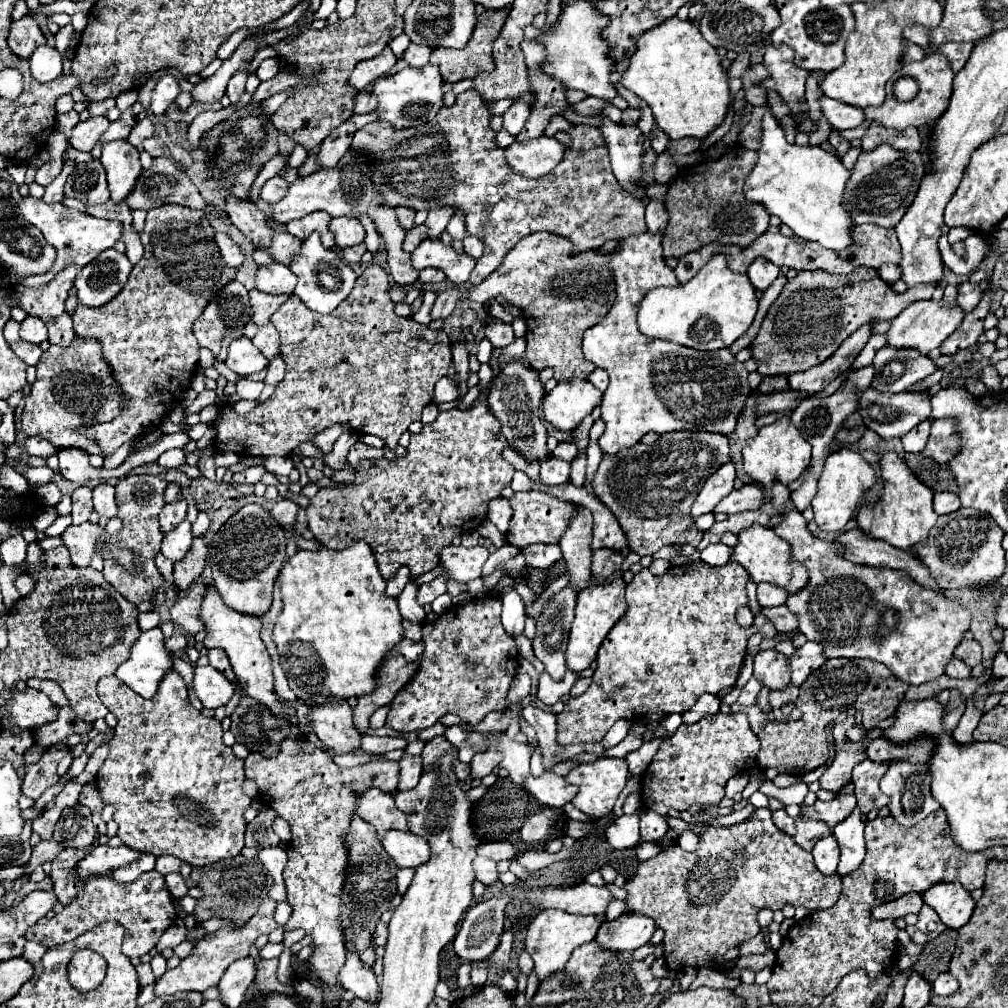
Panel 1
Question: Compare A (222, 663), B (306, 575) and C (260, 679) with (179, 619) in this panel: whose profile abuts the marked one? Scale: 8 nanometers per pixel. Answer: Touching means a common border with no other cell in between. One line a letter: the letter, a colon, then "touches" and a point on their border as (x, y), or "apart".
A: apart
B: apart
C: touches (200, 608)

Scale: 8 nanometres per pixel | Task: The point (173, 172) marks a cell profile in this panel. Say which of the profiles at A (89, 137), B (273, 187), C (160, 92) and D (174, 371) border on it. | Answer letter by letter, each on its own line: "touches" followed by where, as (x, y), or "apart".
A: apart
B: apart
C: apart
D: touches (177, 204)

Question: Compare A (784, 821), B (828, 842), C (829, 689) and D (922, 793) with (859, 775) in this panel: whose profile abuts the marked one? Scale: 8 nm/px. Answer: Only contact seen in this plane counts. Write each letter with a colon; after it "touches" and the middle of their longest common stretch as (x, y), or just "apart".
A: apart
B: apart
C: apart
D: touches (881, 789)

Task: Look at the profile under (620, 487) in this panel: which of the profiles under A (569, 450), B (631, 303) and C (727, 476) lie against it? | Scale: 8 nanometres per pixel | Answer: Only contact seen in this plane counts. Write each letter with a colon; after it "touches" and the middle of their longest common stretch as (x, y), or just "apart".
A: apart
B: touches (695, 431)
C: touches (701, 489)

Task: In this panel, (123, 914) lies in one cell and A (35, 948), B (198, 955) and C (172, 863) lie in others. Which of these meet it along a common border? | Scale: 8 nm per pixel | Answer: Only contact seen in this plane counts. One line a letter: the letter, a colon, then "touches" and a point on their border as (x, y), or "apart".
A: touches (38, 942)
B: apart
C: touches (159, 872)

